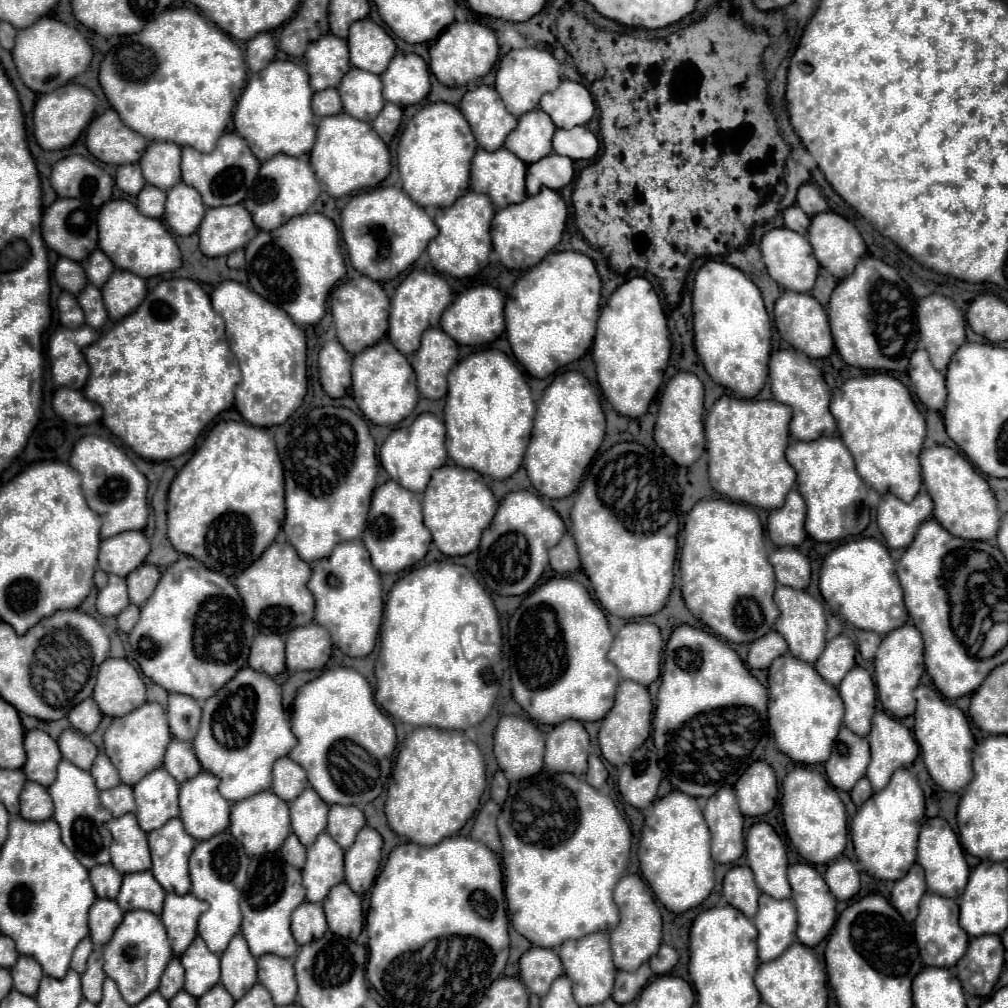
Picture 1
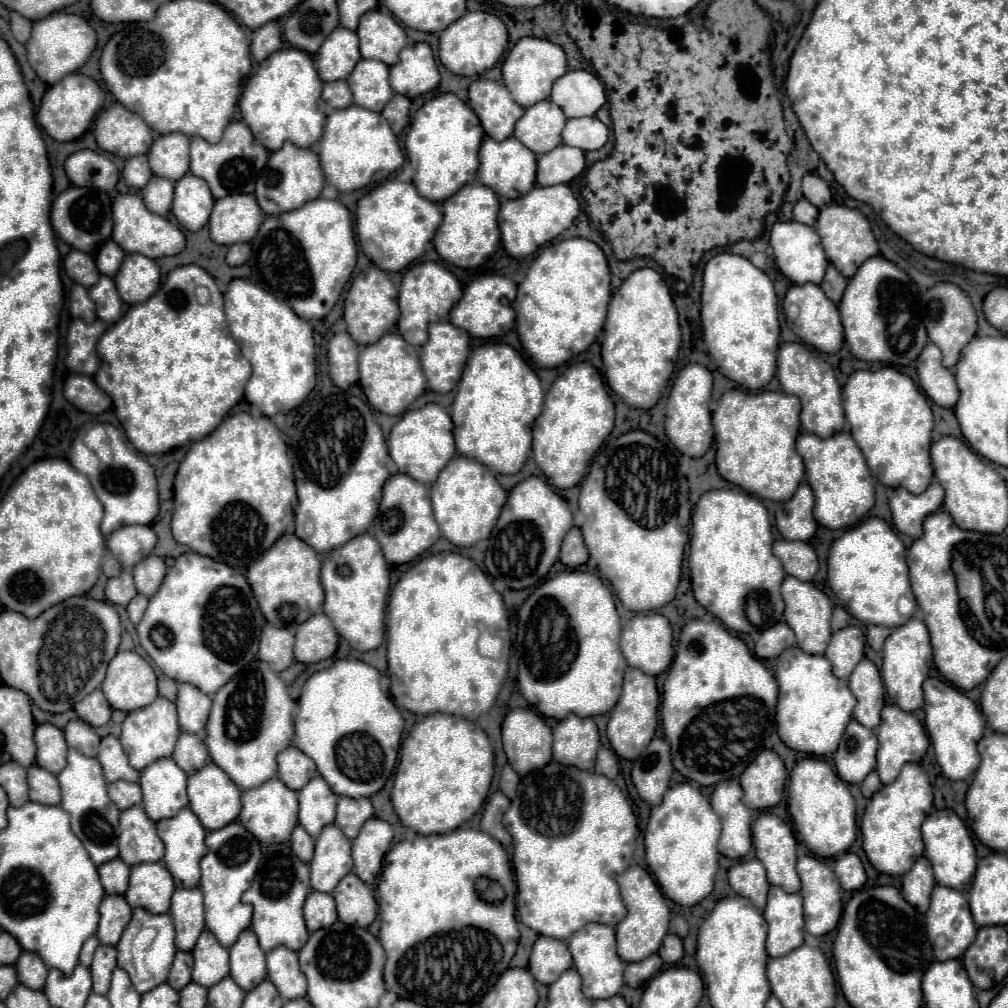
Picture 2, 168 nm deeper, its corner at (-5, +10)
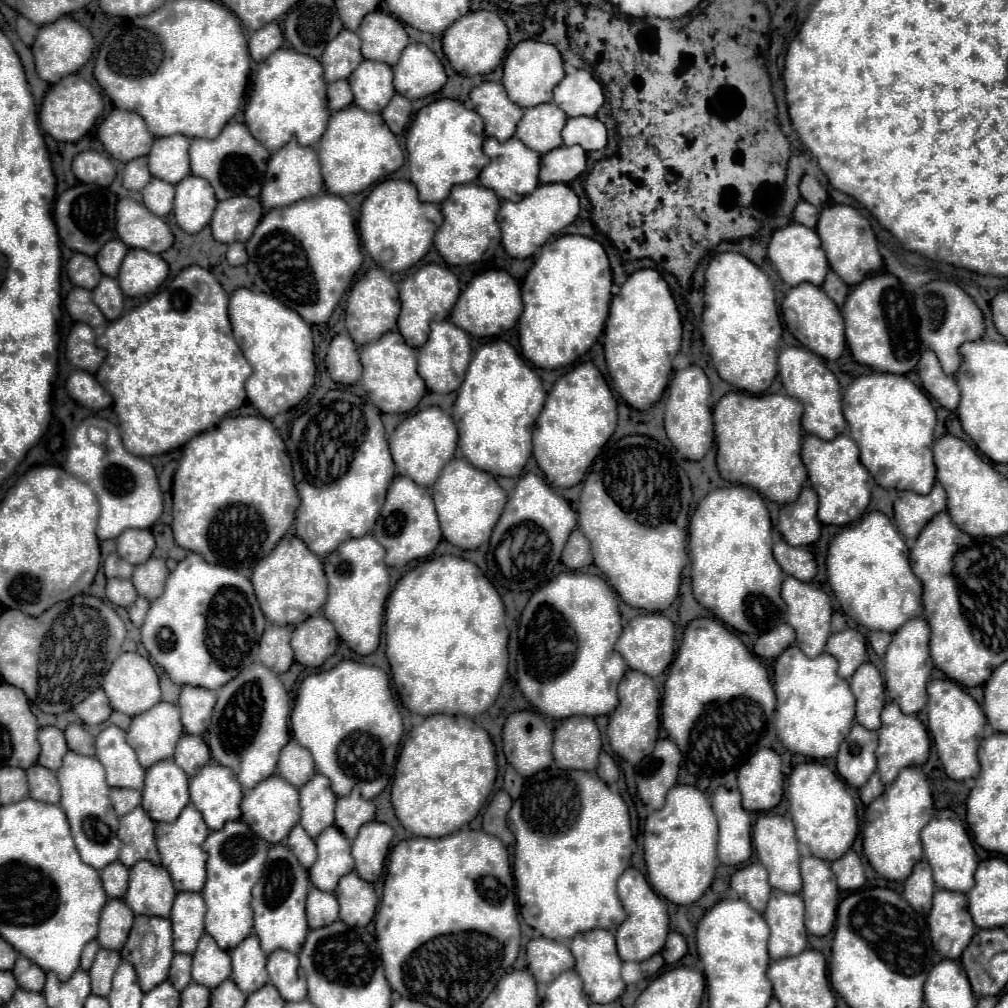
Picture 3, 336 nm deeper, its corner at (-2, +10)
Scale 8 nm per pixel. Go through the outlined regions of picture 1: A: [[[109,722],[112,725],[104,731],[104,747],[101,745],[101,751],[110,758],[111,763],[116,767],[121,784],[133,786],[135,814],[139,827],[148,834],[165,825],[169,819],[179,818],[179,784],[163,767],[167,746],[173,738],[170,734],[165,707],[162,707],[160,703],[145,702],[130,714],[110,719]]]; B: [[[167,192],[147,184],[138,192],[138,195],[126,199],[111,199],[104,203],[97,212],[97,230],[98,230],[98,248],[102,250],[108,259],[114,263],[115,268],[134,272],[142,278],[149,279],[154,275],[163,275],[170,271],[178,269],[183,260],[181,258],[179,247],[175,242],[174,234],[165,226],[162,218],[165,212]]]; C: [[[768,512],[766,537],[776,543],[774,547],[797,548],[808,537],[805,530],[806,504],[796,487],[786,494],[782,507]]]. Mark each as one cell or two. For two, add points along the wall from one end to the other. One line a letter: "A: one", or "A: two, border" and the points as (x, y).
A: two, border (162, 766), (150, 770), (133, 786)
B: two, border (133, 200), (134, 205), (143, 214), (161, 219)
C: one

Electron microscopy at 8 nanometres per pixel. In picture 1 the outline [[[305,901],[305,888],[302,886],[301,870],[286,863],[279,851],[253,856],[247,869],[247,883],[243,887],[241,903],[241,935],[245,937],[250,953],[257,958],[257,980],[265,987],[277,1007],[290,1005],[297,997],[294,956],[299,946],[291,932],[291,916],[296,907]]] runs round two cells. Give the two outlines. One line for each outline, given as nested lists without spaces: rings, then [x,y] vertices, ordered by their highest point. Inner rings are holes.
[[[279,851],[251,858],[239,907],[242,914],[241,935],[245,937],[254,958],[265,953],[294,958],[299,946],[291,932],[291,916],[304,901],[301,870],[286,863]]]
[[[265,953],[257,958],[257,980],[265,987],[277,1007],[290,1005],[297,997],[297,979],[295,978],[294,958]]]

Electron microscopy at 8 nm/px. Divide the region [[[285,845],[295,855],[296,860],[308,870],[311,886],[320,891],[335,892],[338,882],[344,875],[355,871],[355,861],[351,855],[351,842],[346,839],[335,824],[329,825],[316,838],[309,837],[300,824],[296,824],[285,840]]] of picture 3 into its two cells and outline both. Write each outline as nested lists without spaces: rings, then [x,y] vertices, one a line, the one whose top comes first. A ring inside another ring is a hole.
[[[296,824],[290,830],[290,834],[288,834],[284,843],[292,851],[292,854],[295,855],[300,865],[304,866],[304,869],[309,870],[313,862],[316,862],[317,849],[315,838],[309,837],[300,824]]]
[[[335,824],[315,838],[317,859],[308,870],[311,886],[320,891],[335,892],[344,875],[355,871],[351,842]]]

